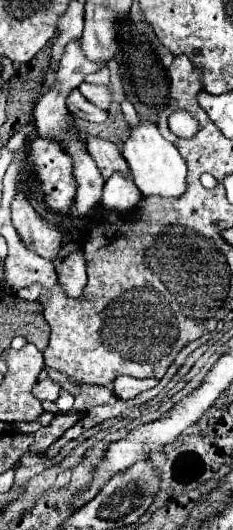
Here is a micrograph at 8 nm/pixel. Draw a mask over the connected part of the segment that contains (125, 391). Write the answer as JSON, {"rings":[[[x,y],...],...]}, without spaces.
{"rings":[[[118,376],[114,380],[114,394],[120,400],[132,400],[138,394],[154,388],[156,384],[158,384],[158,380],[138,380],[138,378],[132,378],[132,376]]]}

